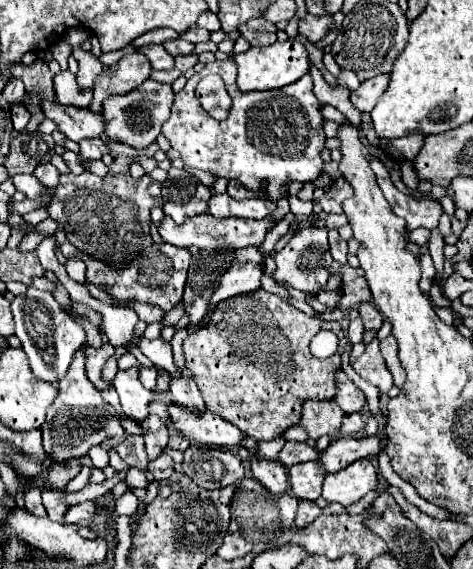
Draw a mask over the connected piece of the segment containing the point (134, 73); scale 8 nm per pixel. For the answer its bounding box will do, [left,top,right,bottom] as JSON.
[90,52,152,112]

